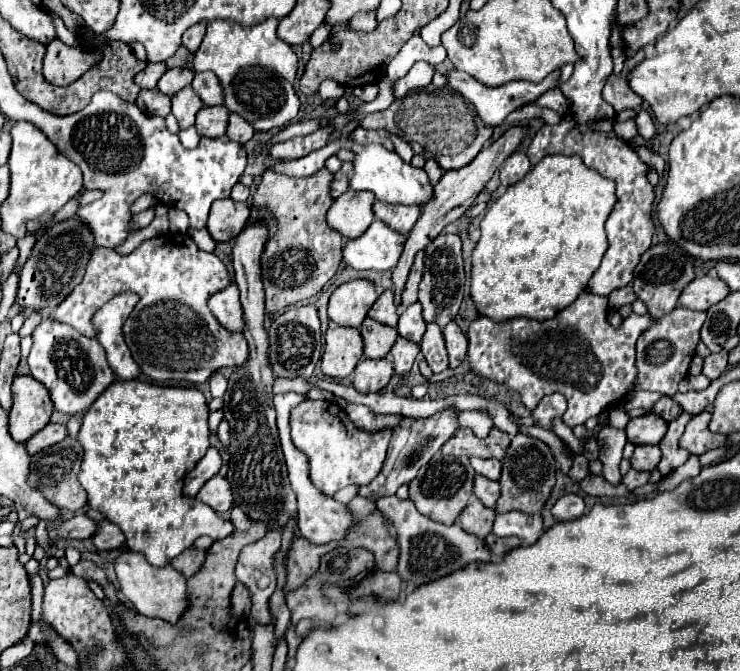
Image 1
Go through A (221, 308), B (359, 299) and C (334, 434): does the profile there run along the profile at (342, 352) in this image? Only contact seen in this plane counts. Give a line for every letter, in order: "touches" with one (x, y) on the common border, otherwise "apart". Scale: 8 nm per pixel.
A: apart
B: touches (345, 325)
C: apart

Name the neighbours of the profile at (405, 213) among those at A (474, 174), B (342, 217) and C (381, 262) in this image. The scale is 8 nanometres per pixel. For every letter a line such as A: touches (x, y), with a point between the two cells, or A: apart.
A: touches (415, 223)
B: touches (372, 209)
C: touches (390, 227)

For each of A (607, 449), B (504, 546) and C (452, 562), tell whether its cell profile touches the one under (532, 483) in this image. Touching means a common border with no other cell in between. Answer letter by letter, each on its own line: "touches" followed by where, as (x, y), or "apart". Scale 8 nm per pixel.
A: apart
B: apart
C: apart

